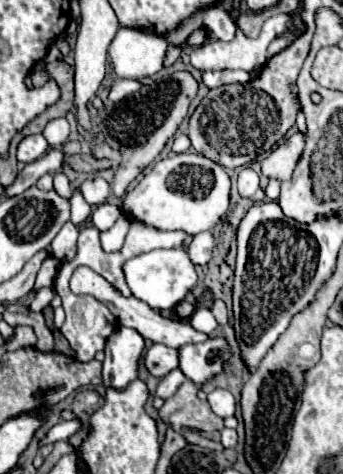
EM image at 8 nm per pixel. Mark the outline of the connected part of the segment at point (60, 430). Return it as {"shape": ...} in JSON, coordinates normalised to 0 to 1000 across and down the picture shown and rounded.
{"shape":[[[219,882],[219,886],[201,886],[201,890],[172,890],[172,895],[160,895],[120,928],[114,928],[114,941],[125,941],[125,937],[155,937],[155,932],[166,932],[166,928],[195,928],[201,920],[213,920],[219,911],[230,911],[236,907],[236,886],[230,882]]]}

